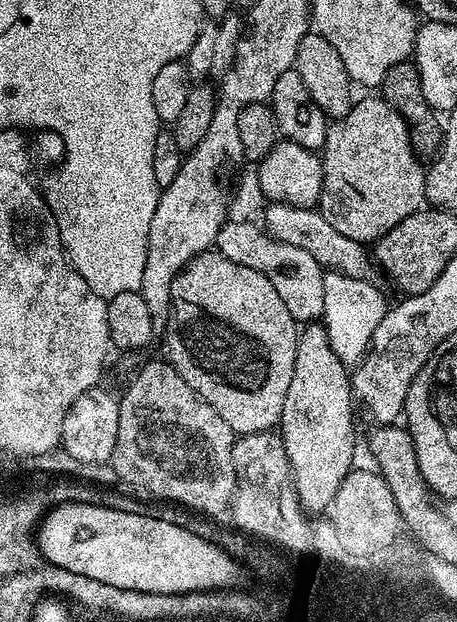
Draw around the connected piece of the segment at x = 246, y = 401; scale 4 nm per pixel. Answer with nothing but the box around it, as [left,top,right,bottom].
[164,250,300,437]

